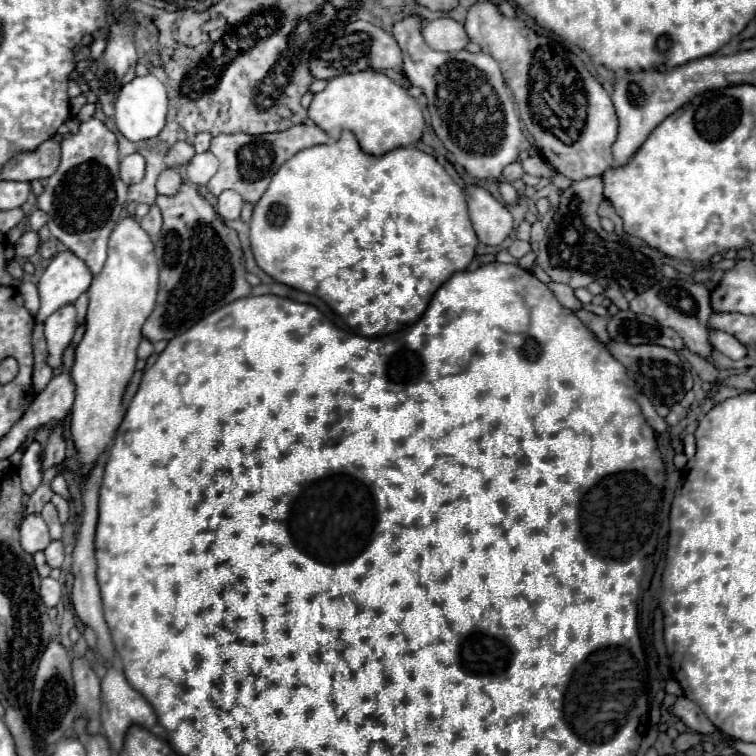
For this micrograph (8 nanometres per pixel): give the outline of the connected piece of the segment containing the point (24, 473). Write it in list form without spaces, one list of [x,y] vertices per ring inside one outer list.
[[[30,443],[28,449],[24,451],[20,463],[18,463],[18,475],[22,481],[22,491],[26,495],[32,495],[34,489],[40,485],[42,481],[42,463],[40,463],[40,453],[42,447],[40,443]]]

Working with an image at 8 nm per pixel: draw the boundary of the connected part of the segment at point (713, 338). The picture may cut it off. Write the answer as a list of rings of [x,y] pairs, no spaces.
[[[712,329],[710,331],[710,343],[712,343],[712,347],[716,347],[720,353],[724,353],[730,359],[746,357],[746,347],[736,337],[732,337],[730,333]]]

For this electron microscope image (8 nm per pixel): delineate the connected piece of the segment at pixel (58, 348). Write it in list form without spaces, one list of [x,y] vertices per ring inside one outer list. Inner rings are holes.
[[[60,307],[44,321],[44,335],[48,341],[48,363],[50,367],[62,365],[62,351],[70,345],[76,329],[76,307]]]

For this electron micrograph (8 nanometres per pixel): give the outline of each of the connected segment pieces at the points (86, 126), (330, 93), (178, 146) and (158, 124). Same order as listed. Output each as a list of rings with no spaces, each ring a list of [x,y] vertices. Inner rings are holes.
[[[96,117],[80,123],[78,133],[62,139],[62,161],[38,195],[38,209],[48,213],[50,233],[86,261],[92,275],[106,259],[108,237],[120,219],[128,185],[118,175],[118,139]]]
[[[358,71],[330,79],[326,87],[314,95],[308,117],[332,139],[338,139],[342,129],[352,131],[360,147],[370,155],[384,155],[396,147],[412,145],[422,137],[426,127],[418,101],[390,77],[376,71]]]
[[[180,141],[170,147],[164,161],[166,161],[166,167],[178,167],[182,163],[188,163],[192,157],[194,157],[194,147],[186,141]]]
[[[144,75],[144,77],[134,77],[130,83],[126,83],[116,99],[116,113],[114,121],[118,131],[130,139],[130,141],[142,141],[142,139],[152,139],[156,137],[164,123],[166,123],[166,109],[168,109],[168,95],[166,95],[166,85],[156,79],[154,75]]]

